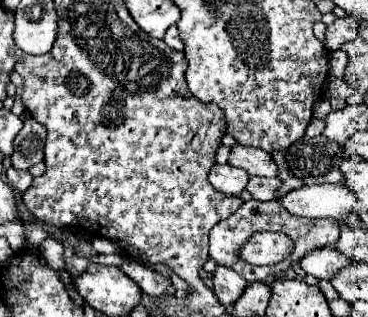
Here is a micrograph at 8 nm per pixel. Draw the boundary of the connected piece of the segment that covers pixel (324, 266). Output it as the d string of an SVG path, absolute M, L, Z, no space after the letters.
M318 249L314 253L308 253L302 261L300 267L308 273L314 275L316 279L326 279L330 281L336 273L340 273L340 269L344 269L346 265L350 265L352 261L338 253L336 249Z

